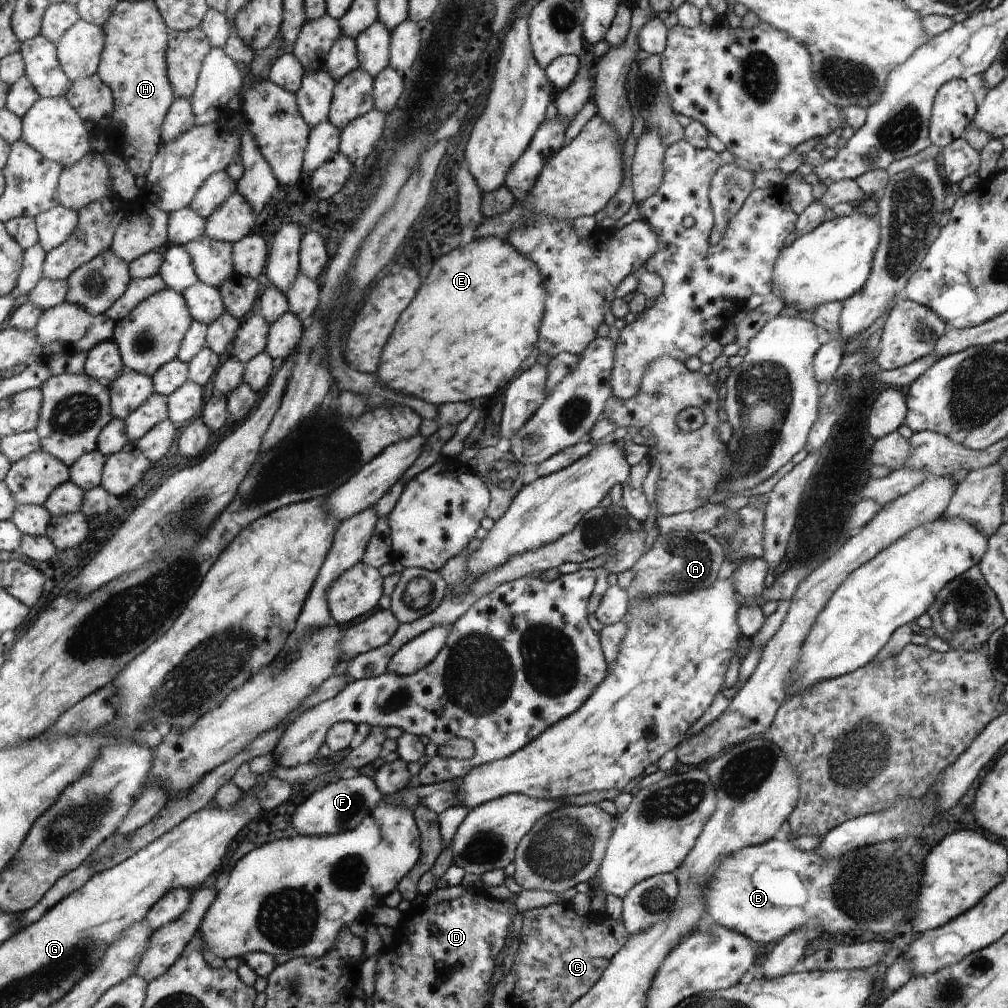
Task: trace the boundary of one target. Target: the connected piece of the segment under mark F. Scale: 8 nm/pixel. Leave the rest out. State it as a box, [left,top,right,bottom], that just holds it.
[291,773,383,837]

